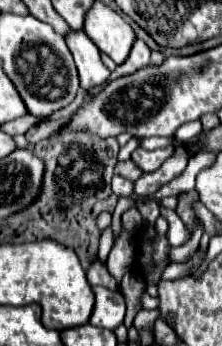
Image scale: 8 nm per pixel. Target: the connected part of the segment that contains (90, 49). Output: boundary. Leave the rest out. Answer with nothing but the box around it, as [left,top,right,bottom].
[67,32,111,92]

